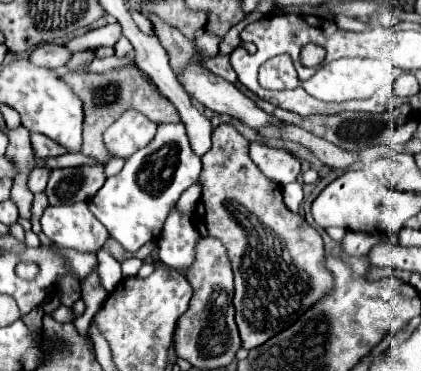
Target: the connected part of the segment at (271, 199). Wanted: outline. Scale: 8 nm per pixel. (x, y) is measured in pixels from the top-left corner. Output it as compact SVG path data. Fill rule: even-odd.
M221 124L213 130L213 146L201 158L203 172L199 176L201 200L193 212L193 220L207 236L219 238L227 252L235 274L235 322L241 334L241 346L251 350L289 328L315 302L319 302L333 288L333 274L325 268L321 234L307 224L305 216L291 212L283 204L281 186L265 178L249 158L249 140L245 140L231 124Z

